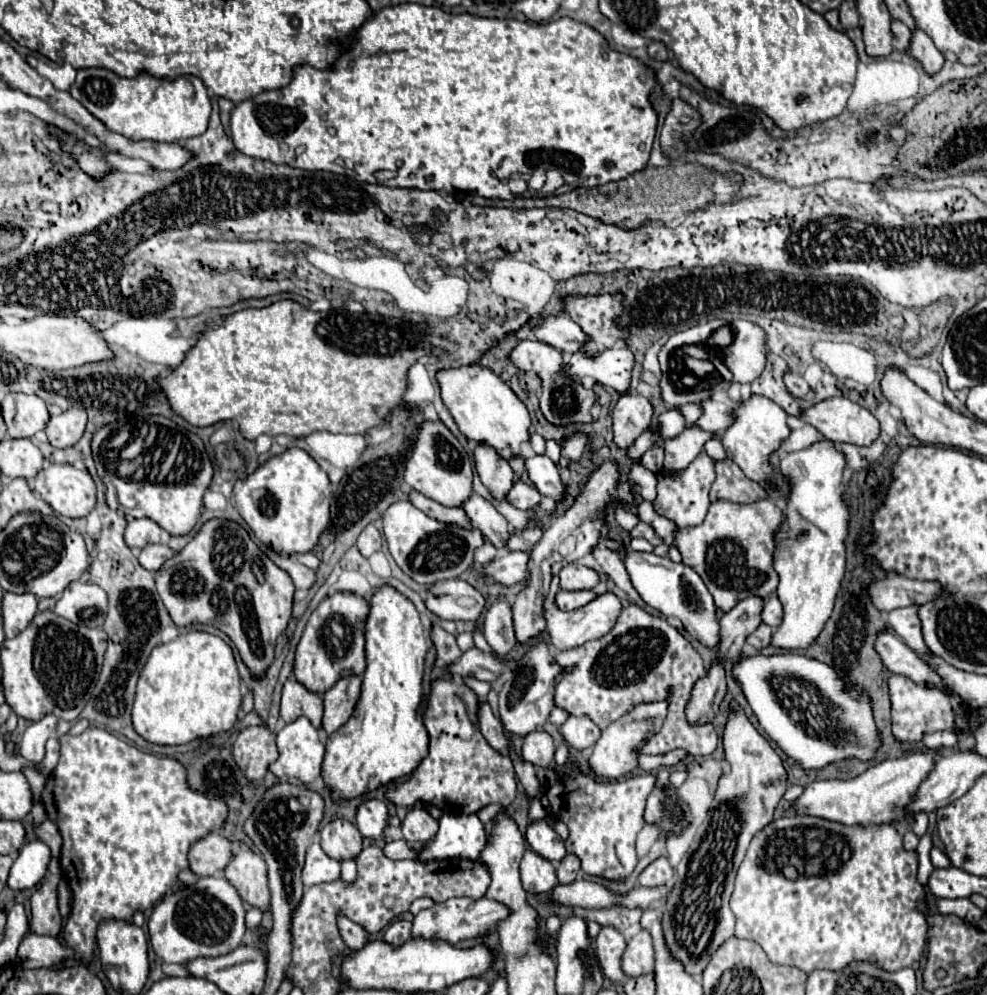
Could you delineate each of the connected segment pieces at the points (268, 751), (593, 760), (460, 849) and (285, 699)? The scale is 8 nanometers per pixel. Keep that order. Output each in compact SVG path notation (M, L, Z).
M265 725L243 729L233 743L233 755L249 781L265 777L269 763L277 759L275 733Z
M667 703L641 705L629 711L629 715L623 715L621 719L611 723L605 731L601 731L601 737L595 743L593 753L589 755L589 767L593 775L611 781L633 771L637 767L637 747L641 747L641 743L645 743L649 735L655 735L661 729L665 715L667 715Z
M441 815L439 831L431 843L417 851L417 859L443 861L443 859L477 859L487 843L483 823L477 815Z
M293 677L283 685L281 693L281 719L291 723L293 719L305 715L313 727L321 729L321 715L323 715L323 699L317 693L307 691L301 683Z

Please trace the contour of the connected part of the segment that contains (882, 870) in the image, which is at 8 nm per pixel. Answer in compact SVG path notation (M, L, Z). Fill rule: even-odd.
M799 813L777 817L775 821L771 821L765 829L761 829L753 837L753 841L751 841L747 853L745 853L745 859L739 865L739 871L737 871L737 877L735 877L735 889L733 889L733 895L731 895L731 911L735 915L735 937L759 943L773 963L791 965L791 967L797 967L805 973L813 973L815 969L839 971L839 969L847 967L851 961L869 961L883 971L896 972L921 961L925 947L927 947L927 931L929 931L927 911L919 911L921 903L927 903L927 891L917 881L917 853L907 851L903 847L903 837L893 825L865 825L865 827L843 825L843 823L835 823L835 821L827 821L827 819L811 817L811 815L799 815ZM779 855L791 855L793 867L795 869L811 869L811 877L785 879L783 873L775 865L789 865L789 861L781 861Z

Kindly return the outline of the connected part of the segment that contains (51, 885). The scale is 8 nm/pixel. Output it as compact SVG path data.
M51 859L49 875L41 881L30 898L30 930L37 935L61 933L61 913L57 905L57 887L59 887L59 861Z

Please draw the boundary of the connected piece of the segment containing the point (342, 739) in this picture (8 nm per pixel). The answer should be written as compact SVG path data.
M381 585L371 601L365 621L367 671L361 697L349 721L327 739L323 779L335 797L351 799L399 777L411 775L429 749L429 735L421 723L423 669L429 635L419 621L415 605L391 585Z

